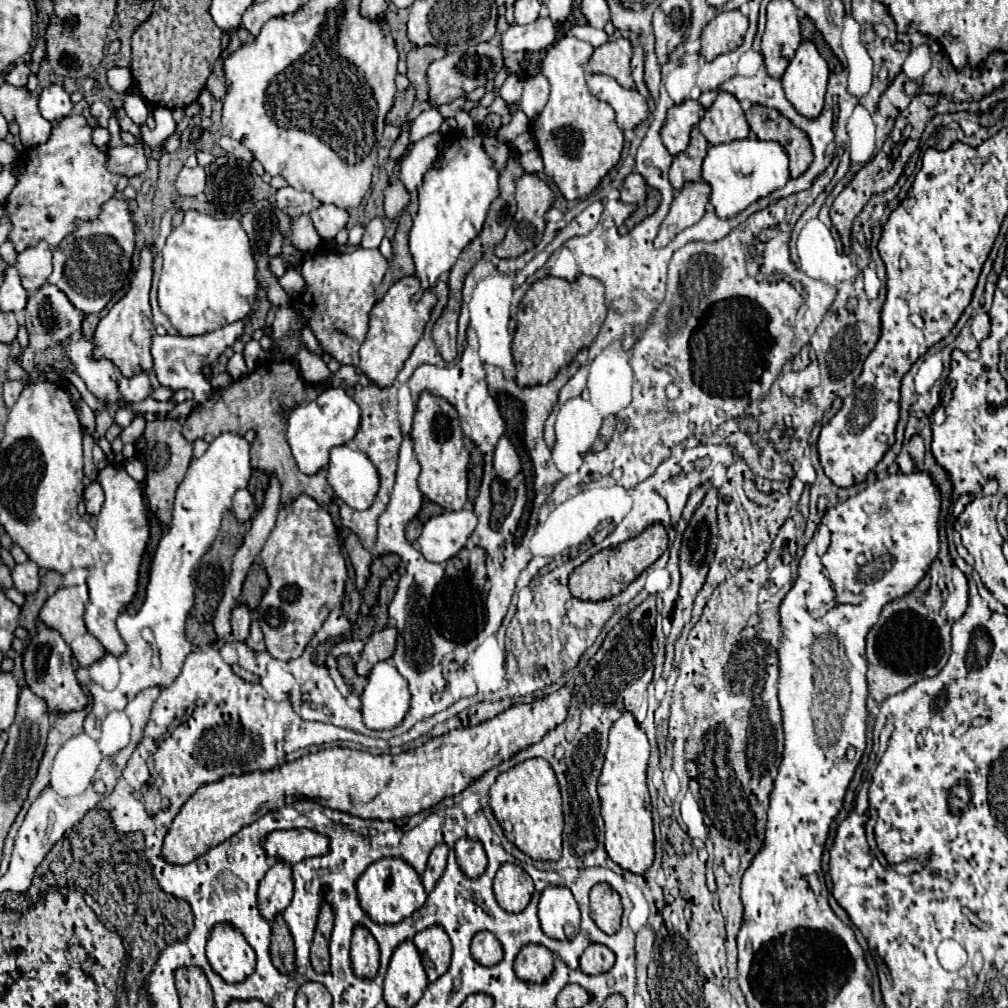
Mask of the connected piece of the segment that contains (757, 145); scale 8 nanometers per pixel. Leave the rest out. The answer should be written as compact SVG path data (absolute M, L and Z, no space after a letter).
M744 138L722 142L708 148L708 154L702 162L702 180L712 186L710 204L714 206L720 218L730 218L736 212L742 212L758 198L768 196L776 188L782 188L790 180L788 172L788 154L774 140Z

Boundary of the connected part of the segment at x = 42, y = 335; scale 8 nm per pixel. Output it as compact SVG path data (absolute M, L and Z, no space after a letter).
M44 284L40 290L36 290L26 304L26 328L30 334L30 346L24 350L22 354L22 368L28 376L28 380L36 382L38 380L38 370L34 366L34 352L48 348L50 344L60 344L60 340L72 336L74 332L78 332L82 326L82 314L76 312L76 308L72 308L70 300L64 296L64 292L60 292L56 286L52 284Z

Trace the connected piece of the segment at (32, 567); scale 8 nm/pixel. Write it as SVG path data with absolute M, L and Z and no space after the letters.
M30 560L16 564L12 568L12 580L14 580L14 588L20 594L32 594L38 590L40 586L40 576L38 576L38 566Z

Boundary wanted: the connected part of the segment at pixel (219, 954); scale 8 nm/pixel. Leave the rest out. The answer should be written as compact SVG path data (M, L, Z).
M220 922L212 928L206 956L216 974L228 982L240 982L254 972L256 954L238 928L228 922Z

